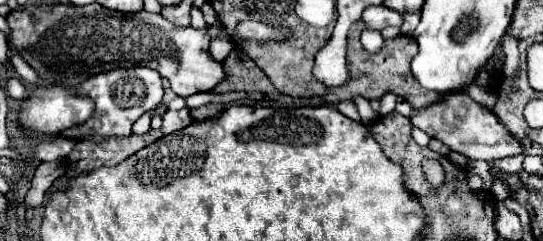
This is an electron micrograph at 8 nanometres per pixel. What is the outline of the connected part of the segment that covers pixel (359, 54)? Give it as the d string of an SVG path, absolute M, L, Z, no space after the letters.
M355 24L351 28L351 52L349 52L349 64L351 64L351 96L357 92L367 100L379 100L383 94L393 92L397 96L403 96L413 108L423 108L431 102L437 102L437 98L441 98L443 94L435 94L433 90L427 90L423 86L419 86L419 82L415 82L413 74L411 74L411 60L417 54L417 42L411 36L397 36L397 38L387 38L383 48L375 54L367 52L361 42L359 42L359 34L363 30L363 24Z

